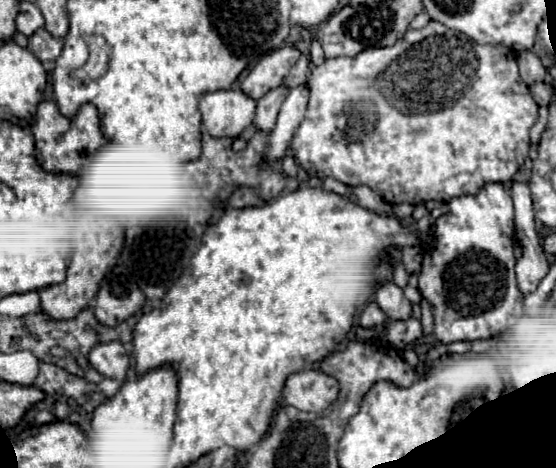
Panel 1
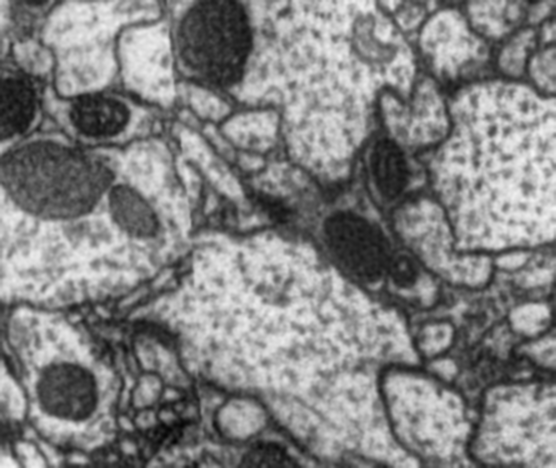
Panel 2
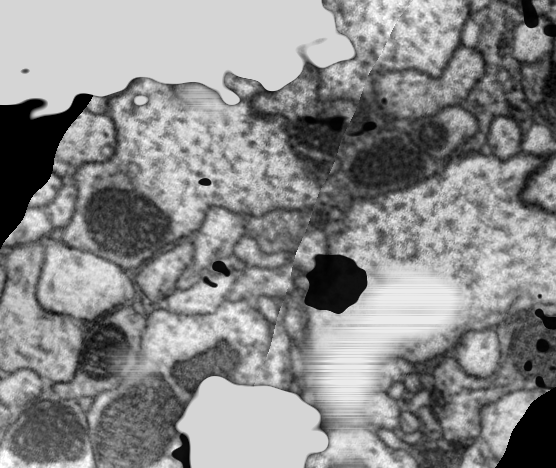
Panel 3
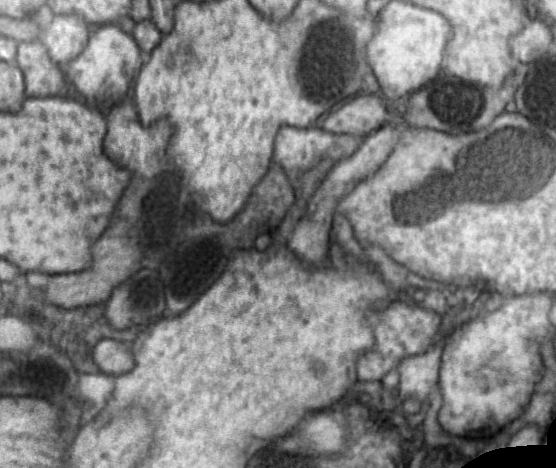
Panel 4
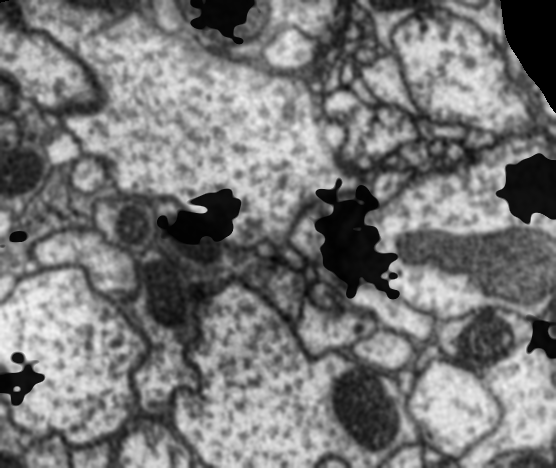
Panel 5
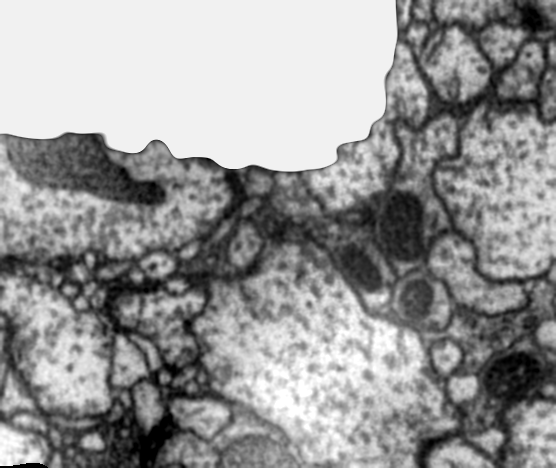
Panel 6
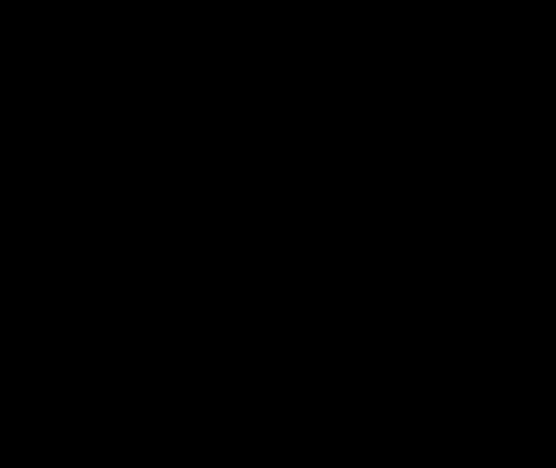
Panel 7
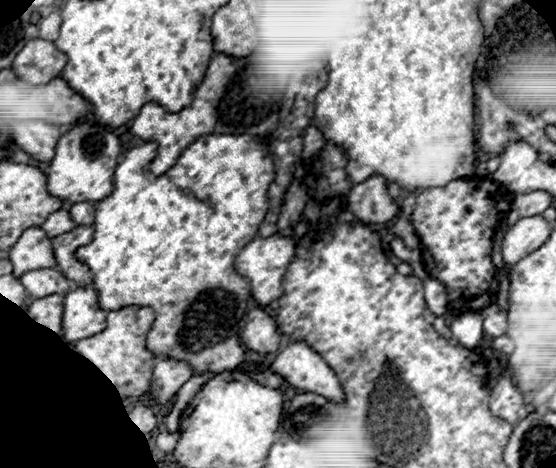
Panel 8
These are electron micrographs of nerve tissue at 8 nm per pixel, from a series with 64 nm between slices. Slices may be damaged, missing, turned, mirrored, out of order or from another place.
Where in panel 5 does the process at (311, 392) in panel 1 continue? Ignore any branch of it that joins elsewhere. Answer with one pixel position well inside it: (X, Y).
(289, 51)

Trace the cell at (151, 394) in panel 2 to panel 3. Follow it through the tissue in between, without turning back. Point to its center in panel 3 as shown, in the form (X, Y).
(381, 411)

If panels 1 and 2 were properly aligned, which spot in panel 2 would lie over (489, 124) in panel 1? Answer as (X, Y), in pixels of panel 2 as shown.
(10, 244)

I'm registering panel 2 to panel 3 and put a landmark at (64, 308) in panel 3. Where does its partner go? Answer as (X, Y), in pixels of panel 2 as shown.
(121, 61)

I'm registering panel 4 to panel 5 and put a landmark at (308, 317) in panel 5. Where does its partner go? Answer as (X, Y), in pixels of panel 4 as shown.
(290, 167)

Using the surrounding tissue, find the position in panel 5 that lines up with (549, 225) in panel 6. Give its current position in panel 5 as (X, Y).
(22, 330)

